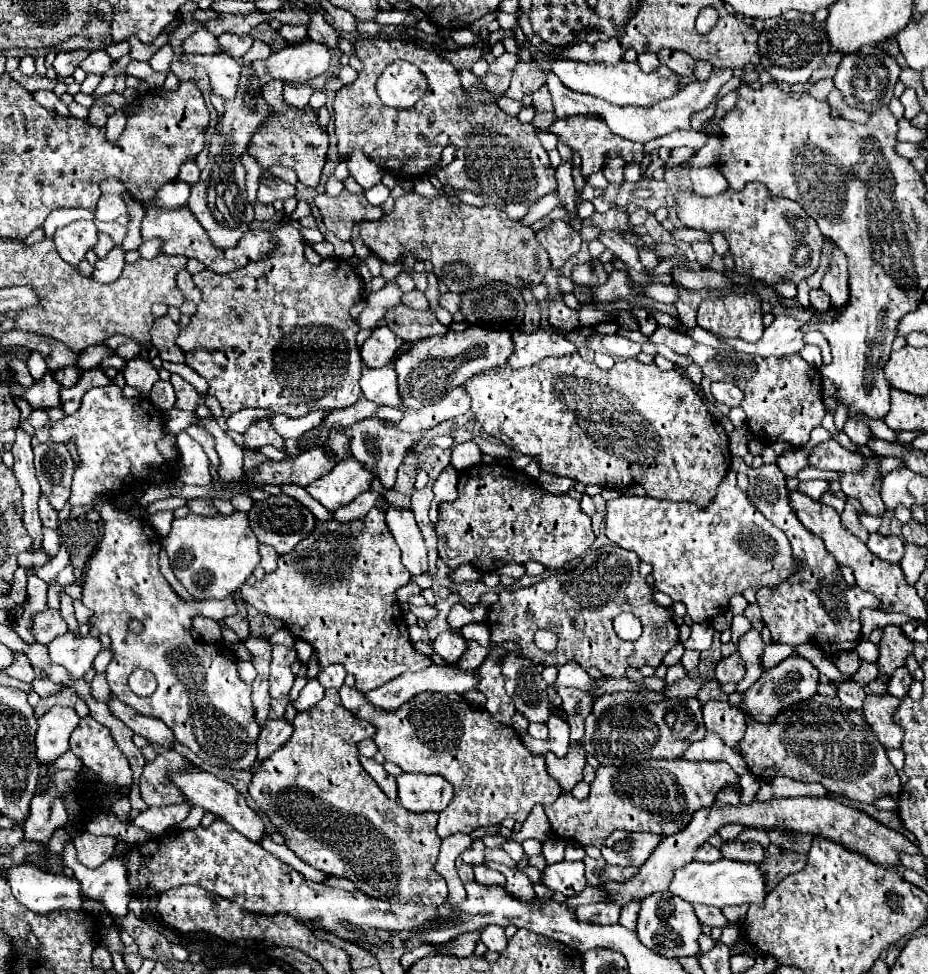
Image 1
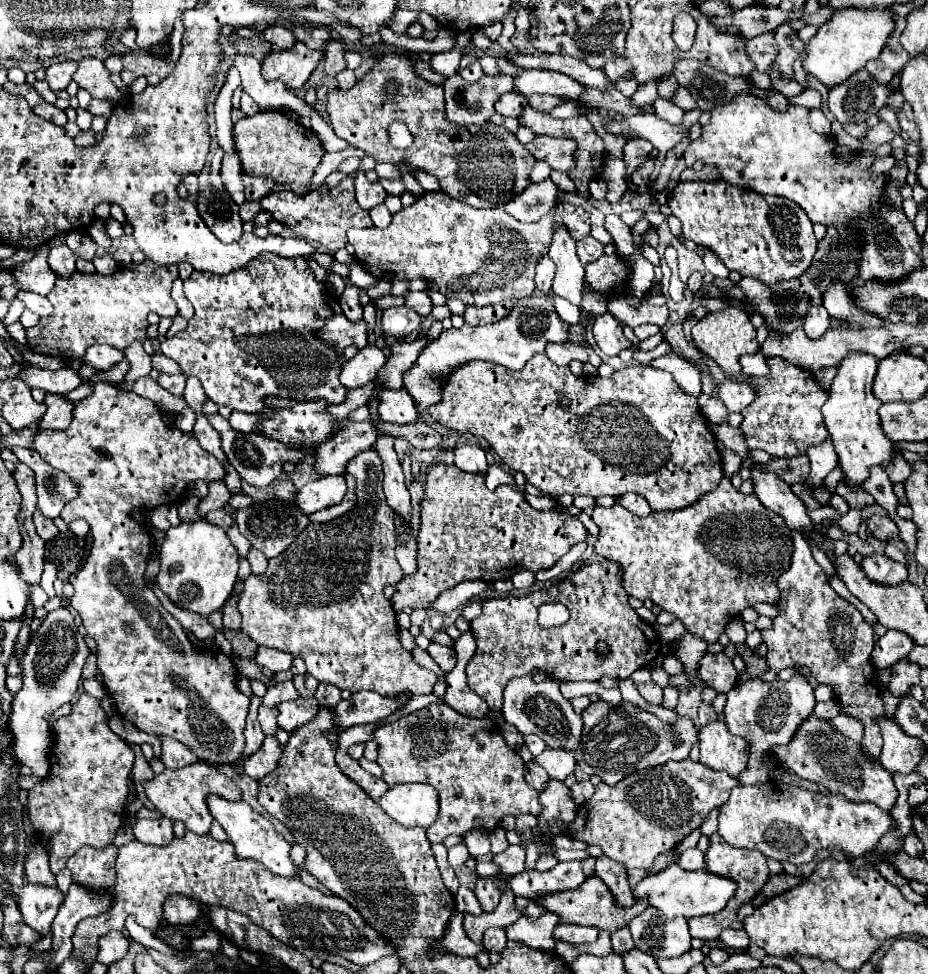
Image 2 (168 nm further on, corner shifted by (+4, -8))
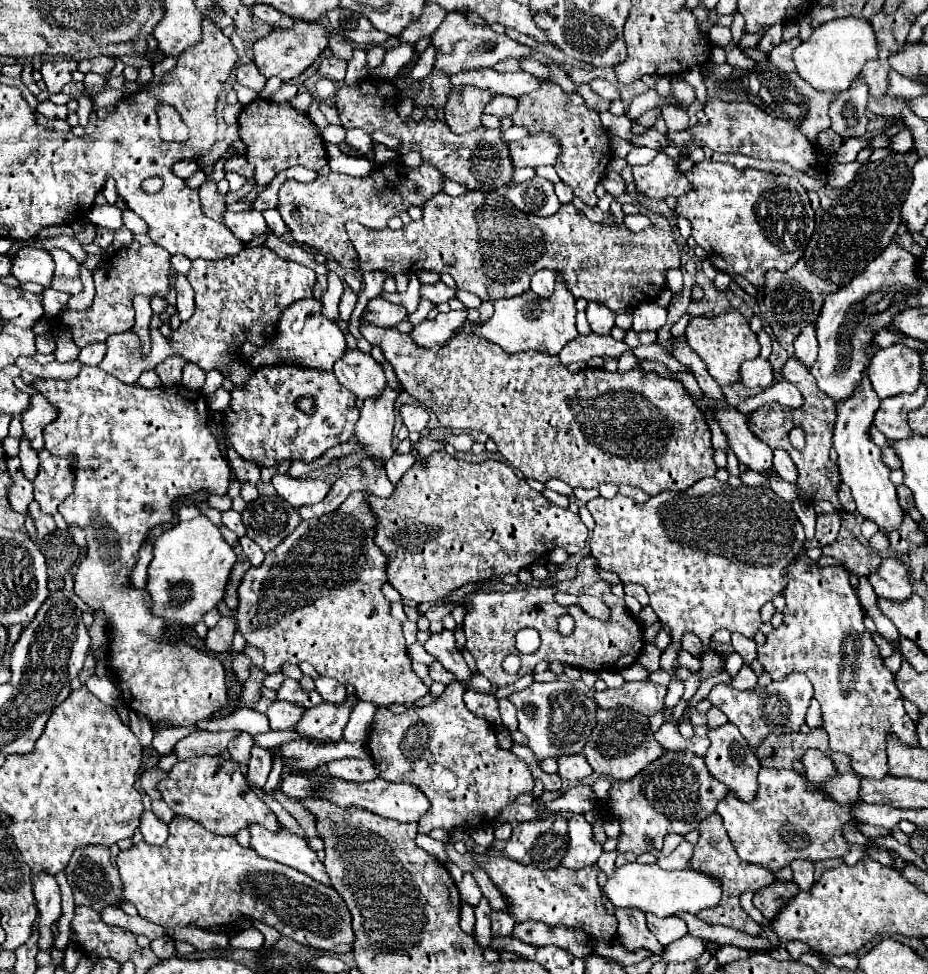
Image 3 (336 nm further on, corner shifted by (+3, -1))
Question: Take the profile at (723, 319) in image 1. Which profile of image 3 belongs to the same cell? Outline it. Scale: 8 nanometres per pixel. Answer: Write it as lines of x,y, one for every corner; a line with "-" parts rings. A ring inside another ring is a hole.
729,309
723,315
717,317
693,317
685,329
685,337
689,347
703,359
707,365
709,375
717,381
717,385
735,385
741,383
741,373
739,367
747,359
755,359
759,355
759,343
757,335
749,329
747,319
735,311

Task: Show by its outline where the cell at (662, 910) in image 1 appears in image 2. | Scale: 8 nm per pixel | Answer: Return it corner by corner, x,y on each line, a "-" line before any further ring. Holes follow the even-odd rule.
646,908
628,924
636,948
654,958
676,958
690,950
690,932
684,918
668,920
660,910

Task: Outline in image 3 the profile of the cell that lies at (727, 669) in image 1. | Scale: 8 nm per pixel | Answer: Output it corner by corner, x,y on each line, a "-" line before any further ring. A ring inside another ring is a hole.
685,633
683,639
681,639
681,645
683,645
683,649
689,651
691,655
697,655
697,657
703,655
703,653
701,653
701,641
699,641
699,637
693,635
693,633

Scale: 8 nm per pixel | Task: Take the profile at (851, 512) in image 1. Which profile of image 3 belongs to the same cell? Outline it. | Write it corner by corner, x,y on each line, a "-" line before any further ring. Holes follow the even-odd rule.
841,529
837,539
831,545
825,545
821,551
823,555
837,559
855,577
869,577
869,573
875,573
881,565
879,553
861,545
857,537
847,529

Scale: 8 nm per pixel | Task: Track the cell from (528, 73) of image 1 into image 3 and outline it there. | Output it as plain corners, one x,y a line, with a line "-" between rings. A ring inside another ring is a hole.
497,95
485,105
485,113
487,115
495,115
499,119
511,117
515,109
517,109
517,101
513,97
505,97
505,95

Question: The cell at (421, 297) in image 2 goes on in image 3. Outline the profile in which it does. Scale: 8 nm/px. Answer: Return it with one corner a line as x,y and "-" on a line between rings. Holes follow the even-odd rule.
439,281
439,283
435,283
435,285
423,285
423,287
421,287
421,297
433,301
435,305
453,299
455,295
457,295
457,289
449,289
443,281

